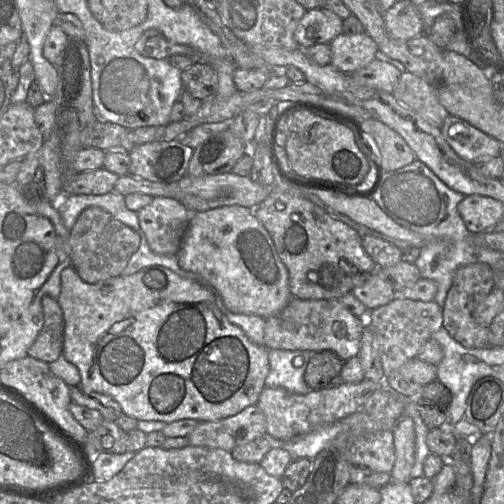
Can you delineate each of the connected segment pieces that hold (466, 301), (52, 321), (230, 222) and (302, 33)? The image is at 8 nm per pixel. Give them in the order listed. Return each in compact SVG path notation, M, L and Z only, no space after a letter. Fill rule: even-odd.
M473 263L457 269L452 285L447 292L442 309L442 327L449 335L466 348L491 348L489 326L481 326L473 319L473 312L486 296L495 288L492 268L485 263Z
M45 296L42 299L44 323L27 355L51 363L58 359L63 350L64 315L57 299Z
M232 205L192 213L176 258L182 269L199 275L214 287L230 312L257 315L266 319L281 312L293 298L289 288L288 270L268 231L257 219L252 208Z
M326 9L307 10L300 20L294 37L299 47L305 49L315 44L330 44L343 33L343 19Z

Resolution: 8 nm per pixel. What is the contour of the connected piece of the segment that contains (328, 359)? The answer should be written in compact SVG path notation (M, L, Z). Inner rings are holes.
M331 351L314 352L308 360L303 379L310 391L328 388L328 383L340 375L344 361Z

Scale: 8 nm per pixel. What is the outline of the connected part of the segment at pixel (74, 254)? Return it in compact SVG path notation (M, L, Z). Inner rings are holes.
M98 207L83 210L69 233L71 266L89 284L121 275L139 246L140 236L136 231Z

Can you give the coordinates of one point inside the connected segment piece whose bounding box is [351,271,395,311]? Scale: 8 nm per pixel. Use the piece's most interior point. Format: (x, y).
(374, 292)

